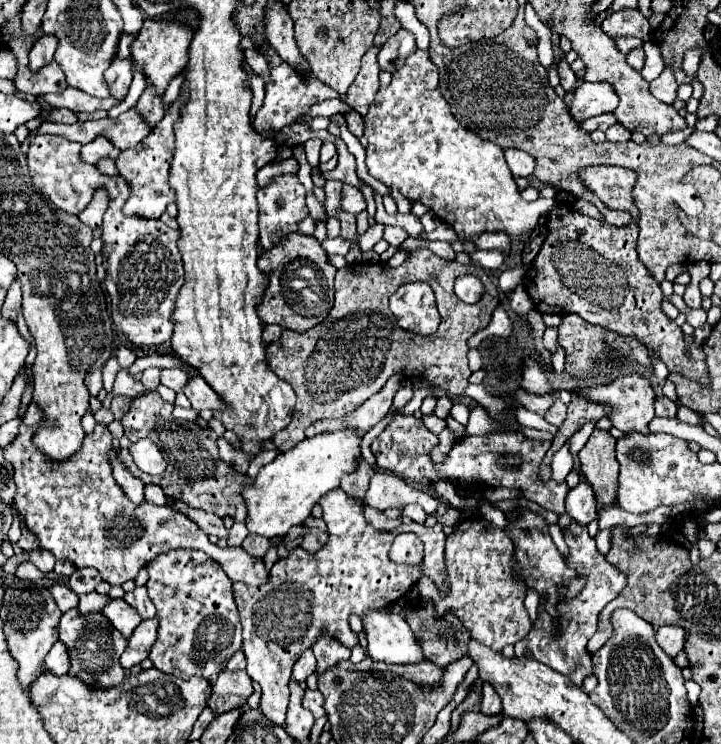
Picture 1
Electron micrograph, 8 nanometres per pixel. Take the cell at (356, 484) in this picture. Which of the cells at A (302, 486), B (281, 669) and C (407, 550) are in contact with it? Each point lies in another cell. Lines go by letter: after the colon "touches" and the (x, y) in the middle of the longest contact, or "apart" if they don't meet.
A: touches (347, 474)
B: touches (350, 496)
C: apart

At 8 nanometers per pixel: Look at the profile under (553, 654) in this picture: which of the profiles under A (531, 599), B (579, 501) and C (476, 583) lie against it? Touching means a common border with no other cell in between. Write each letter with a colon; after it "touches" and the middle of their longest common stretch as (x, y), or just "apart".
A: touches (538, 611)
B: touches (579, 523)
C: touches (524, 636)

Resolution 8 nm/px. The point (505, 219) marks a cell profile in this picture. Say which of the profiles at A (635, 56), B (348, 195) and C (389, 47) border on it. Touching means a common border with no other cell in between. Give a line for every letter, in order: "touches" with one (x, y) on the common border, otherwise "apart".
A: apart
B: apart
C: touches (405, 60)

